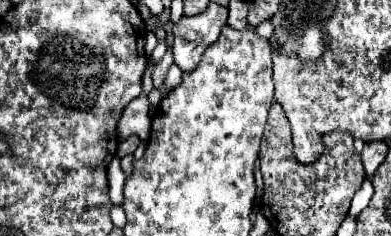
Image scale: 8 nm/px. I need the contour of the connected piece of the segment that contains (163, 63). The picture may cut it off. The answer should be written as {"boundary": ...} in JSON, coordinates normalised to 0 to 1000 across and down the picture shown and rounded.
{"boundary":[[[430,220],[419,229],[419,246],[414,246],[409,263],[394,263],[394,254],[384,254],[379,288],[389,297],[394,373],[404,373],[404,381],[414,390],[414,407],[425,407],[425,398],[430,398],[430,381],[419,373],[419,322],[425,322],[425,305],[430,305]]]}

